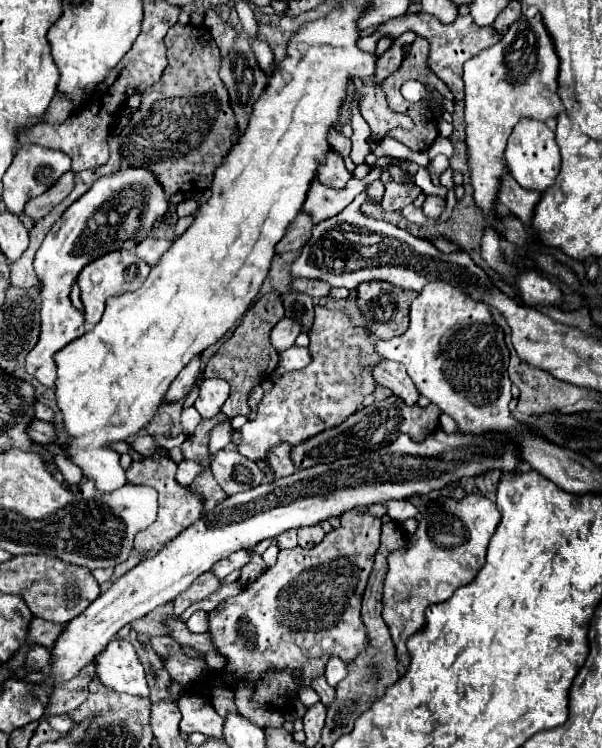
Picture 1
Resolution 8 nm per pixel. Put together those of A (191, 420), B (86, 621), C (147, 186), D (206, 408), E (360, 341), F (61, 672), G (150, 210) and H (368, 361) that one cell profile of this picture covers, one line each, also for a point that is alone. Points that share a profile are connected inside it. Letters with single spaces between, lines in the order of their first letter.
A
B F
C G
D
E H

